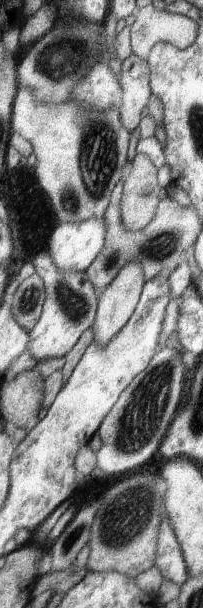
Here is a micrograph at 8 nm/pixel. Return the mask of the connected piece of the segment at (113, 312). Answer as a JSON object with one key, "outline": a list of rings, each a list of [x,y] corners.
{"outline":[[[130,261],[105,288],[95,318],[95,340],[108,344],[132,318],[146,286],[145,270],[140,261]]]}

